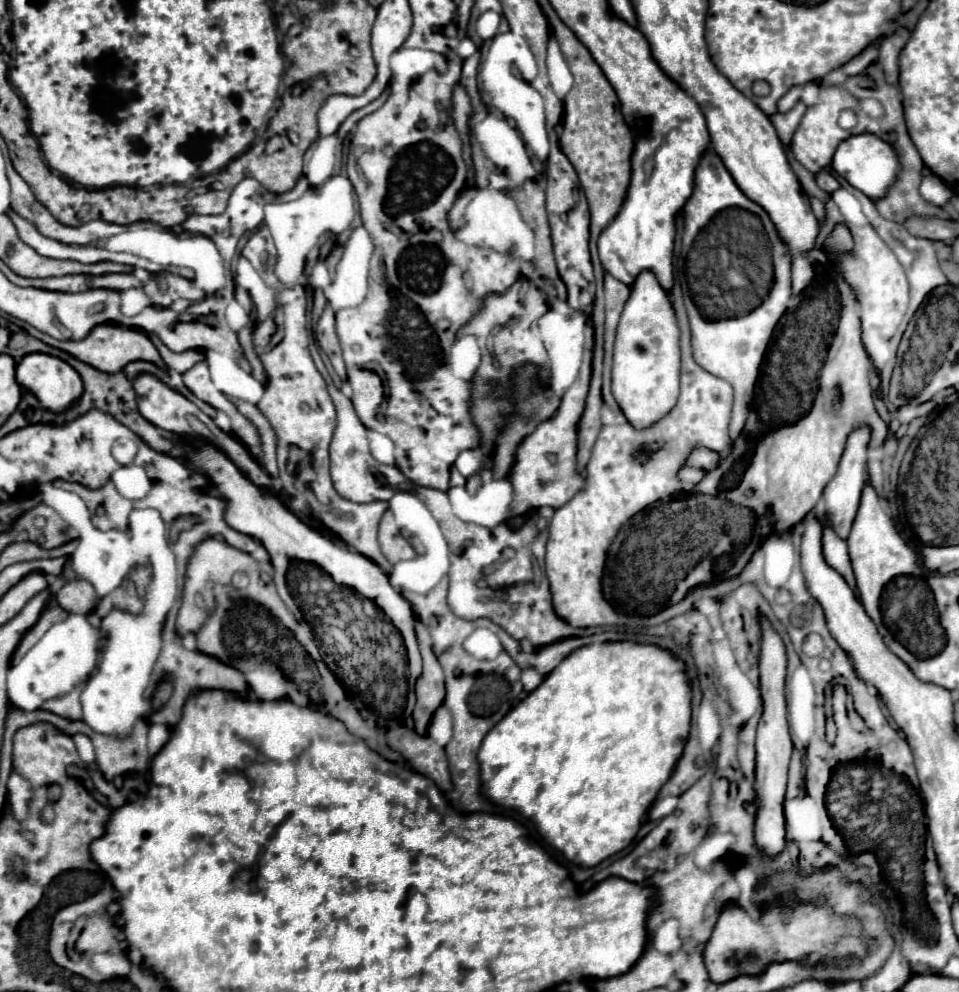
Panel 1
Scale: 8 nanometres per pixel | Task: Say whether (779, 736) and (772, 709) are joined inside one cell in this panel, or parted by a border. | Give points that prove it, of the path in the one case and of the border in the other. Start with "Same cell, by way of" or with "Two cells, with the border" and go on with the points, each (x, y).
Same cell, by way of (774, 723)

